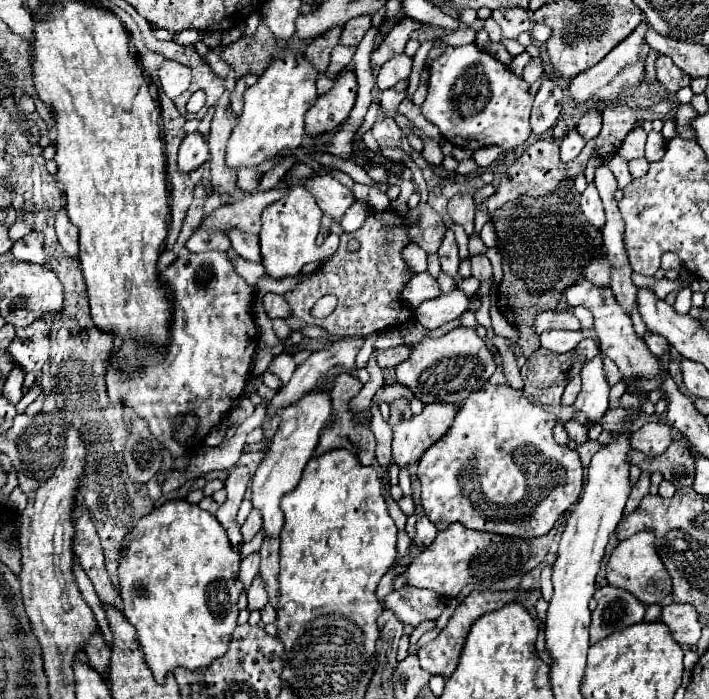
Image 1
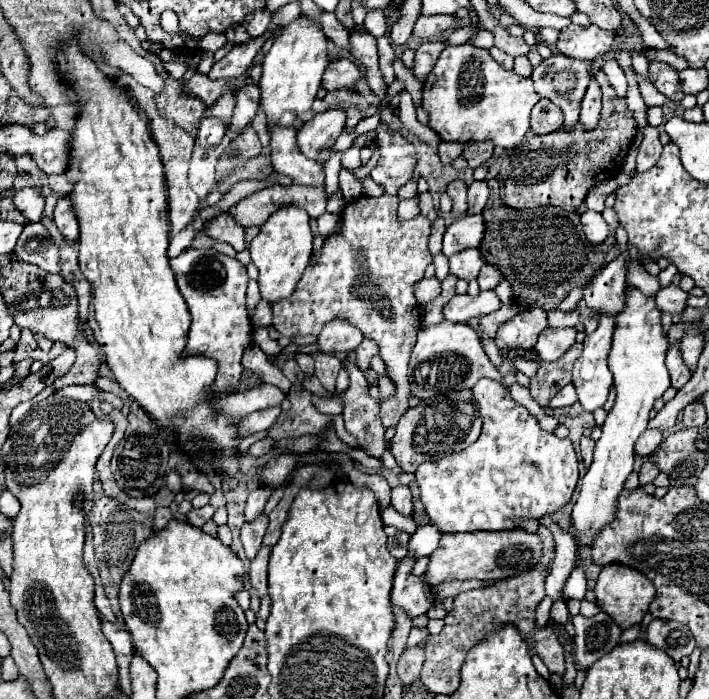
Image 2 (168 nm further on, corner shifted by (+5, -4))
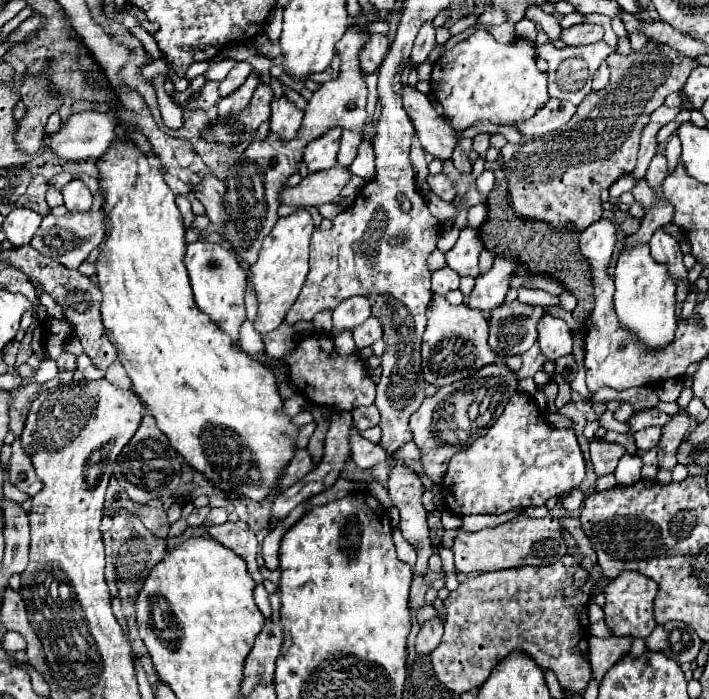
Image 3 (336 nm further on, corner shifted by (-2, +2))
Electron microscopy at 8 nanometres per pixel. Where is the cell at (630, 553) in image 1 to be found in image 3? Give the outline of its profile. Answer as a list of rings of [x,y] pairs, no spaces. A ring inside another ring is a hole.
[[[623,570],[617,578],[613,578],[605,586],[605,618],[607,626],[613,630],[615,636],[633,636],[633,638],[647,638],[653,628],[655,628],[655,618],[653,618],[653,600],[657,594],[657,582],[651,578],[635,572],[635,570]]]

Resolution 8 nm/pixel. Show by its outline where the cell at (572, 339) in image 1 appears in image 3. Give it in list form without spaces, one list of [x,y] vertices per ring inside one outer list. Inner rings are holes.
[[[545,314],[539,320],[537,328],[539,328],[539,346],[541,346],[541,352],[549,360],[555,360],[559,356],[571,354],[573,332],[571,332],[571,328],[563,320]]]

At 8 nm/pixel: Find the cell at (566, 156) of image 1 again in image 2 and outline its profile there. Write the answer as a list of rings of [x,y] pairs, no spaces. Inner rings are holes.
[[[554,54],[546,60],[542,60],[532,74],[534,80],[534,88],[538,94],[544,94],[548,100],[552,100],[556,106],[562,108],[564,112],[564,126],[572,128],[578,122],[578,114],[580,114],[580,102],[582,96],[588,88],[590,82],[590,72],[592,72],[592,62],[590,60],[576,60],[572,56],[564,56],[564,54]]]

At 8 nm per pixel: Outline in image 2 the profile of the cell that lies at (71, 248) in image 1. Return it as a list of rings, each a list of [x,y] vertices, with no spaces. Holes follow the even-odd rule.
[[[62,196],[54,208],[54,220],[56,220],[56,226],[60,230],[62,236],[70,238],[70,240],[78,240],[78,234],[80,234],[80,226],[78,226],[78,218],[74,214],[74,208],[72,208],[72,200],[68,196]]]

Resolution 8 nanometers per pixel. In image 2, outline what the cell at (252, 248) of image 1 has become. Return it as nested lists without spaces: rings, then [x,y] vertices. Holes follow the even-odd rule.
[[[220,212],[214,218],[210,218],[206,222],[206,234],[214,240],[222,240],[230,244],[236,252],[242,252],[246,248],[244,228],[232,218],[230,212]]]

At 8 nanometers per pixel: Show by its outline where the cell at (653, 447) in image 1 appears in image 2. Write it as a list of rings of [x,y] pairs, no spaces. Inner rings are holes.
[[[646,430],[636,440],[634,450],[636,450],[638,456],[650,456],[650,454],[654,454],[658,450],[660,442],[662,442],[662,432],[660,430]]]

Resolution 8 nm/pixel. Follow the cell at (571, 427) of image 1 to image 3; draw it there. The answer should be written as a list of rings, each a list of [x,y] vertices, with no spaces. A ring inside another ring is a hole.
[[[593,438],[589,444],[591,444],[591,462],[597,476],[615,470],[619,458],[625,454],[625,448],[621,444],[613,444],[601,438]]]

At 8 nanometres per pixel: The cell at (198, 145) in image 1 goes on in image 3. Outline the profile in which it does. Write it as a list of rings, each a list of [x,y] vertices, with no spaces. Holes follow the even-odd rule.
[[[251,72],[247,82],[237,92],[233,92],[231,96],[225,96],[217,102],[217,116],[219,118],[229,118],[231,114],[239,114],[239,110],[247,108],[257,84],[259,84],[259,74]]]

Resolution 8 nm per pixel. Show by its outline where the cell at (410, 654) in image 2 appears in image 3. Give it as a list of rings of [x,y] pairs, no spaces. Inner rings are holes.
[[[437,616],[421,626],[421,630],[417,634],[417,642],[415,642],[415,652],[419,656],[431,654],[439,646],[441,636],[443,636],[443,618]]]

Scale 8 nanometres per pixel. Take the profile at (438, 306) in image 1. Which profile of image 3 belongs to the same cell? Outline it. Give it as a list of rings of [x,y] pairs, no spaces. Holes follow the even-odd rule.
[[[511,256],[495,258],[493,268],[487,274],[477,276],[477,284],[473,292],[465,298],[465,306],[473,310],[483,310],[483,312],[495,310],[495,306],[499,306],[505,300],[505,294],[509,290],[509,278],[515,266],[519,264],[521,262],[517,262]]]

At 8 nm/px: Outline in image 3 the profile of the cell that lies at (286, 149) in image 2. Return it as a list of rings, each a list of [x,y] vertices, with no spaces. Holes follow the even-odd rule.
[[[285,96],[273,100],[271,110],[271,134],[279,136],[281,140],[297,138],[303,124],[303,112]]]

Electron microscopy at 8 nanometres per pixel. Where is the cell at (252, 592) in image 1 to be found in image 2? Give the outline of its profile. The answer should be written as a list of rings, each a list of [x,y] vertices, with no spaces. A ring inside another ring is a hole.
[[[264,544],[250,566],[250,582],[252,588],[260,594],[260,598],[266,594],[268,588],[268,556],[270,556],[270,546]]]

